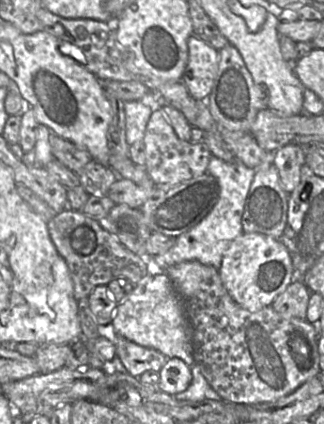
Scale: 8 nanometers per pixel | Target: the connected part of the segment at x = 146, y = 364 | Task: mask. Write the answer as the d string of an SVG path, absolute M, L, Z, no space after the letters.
M112 329L110 335L114 338L117 356L127 373L133 377L138 378L146 371L159 372L168 359L154 349L143 347L116 335Z

